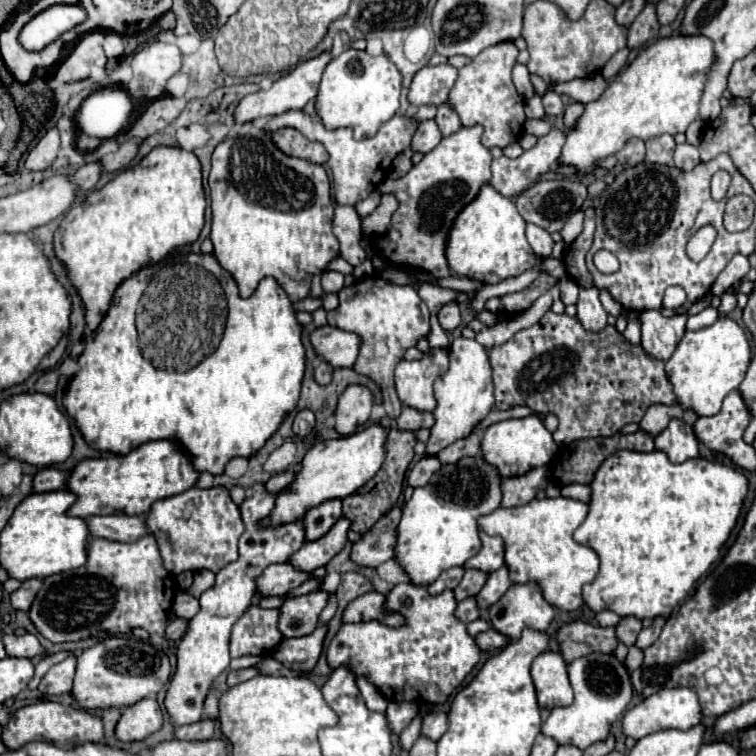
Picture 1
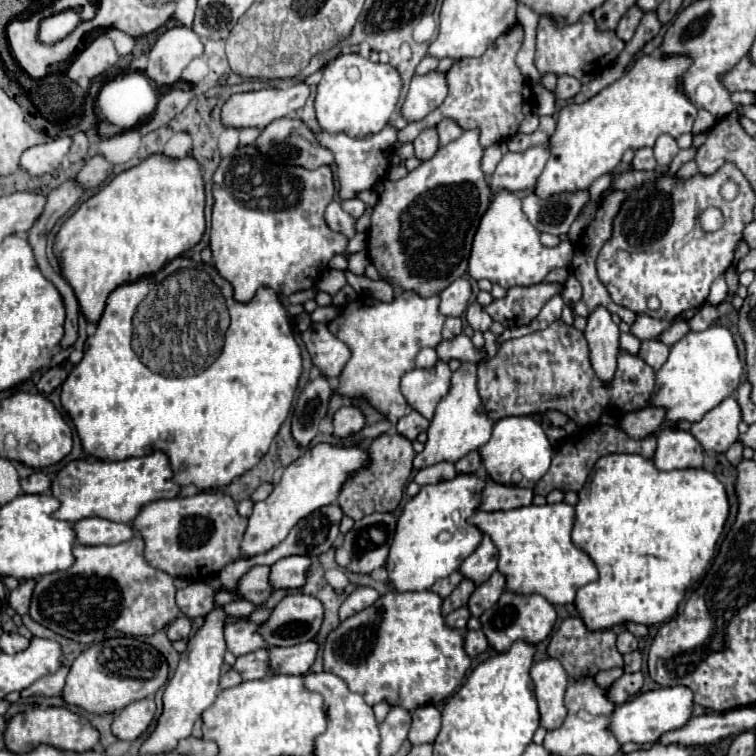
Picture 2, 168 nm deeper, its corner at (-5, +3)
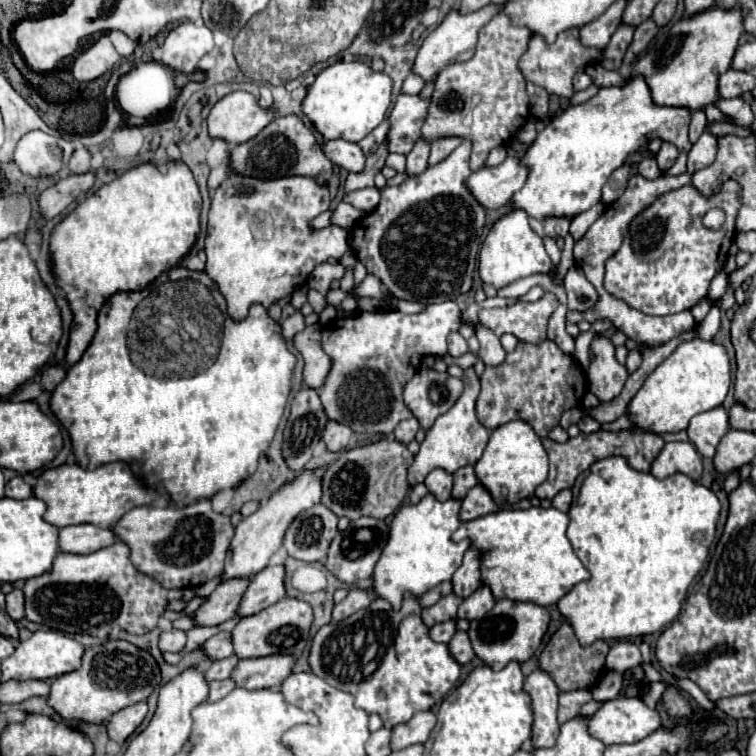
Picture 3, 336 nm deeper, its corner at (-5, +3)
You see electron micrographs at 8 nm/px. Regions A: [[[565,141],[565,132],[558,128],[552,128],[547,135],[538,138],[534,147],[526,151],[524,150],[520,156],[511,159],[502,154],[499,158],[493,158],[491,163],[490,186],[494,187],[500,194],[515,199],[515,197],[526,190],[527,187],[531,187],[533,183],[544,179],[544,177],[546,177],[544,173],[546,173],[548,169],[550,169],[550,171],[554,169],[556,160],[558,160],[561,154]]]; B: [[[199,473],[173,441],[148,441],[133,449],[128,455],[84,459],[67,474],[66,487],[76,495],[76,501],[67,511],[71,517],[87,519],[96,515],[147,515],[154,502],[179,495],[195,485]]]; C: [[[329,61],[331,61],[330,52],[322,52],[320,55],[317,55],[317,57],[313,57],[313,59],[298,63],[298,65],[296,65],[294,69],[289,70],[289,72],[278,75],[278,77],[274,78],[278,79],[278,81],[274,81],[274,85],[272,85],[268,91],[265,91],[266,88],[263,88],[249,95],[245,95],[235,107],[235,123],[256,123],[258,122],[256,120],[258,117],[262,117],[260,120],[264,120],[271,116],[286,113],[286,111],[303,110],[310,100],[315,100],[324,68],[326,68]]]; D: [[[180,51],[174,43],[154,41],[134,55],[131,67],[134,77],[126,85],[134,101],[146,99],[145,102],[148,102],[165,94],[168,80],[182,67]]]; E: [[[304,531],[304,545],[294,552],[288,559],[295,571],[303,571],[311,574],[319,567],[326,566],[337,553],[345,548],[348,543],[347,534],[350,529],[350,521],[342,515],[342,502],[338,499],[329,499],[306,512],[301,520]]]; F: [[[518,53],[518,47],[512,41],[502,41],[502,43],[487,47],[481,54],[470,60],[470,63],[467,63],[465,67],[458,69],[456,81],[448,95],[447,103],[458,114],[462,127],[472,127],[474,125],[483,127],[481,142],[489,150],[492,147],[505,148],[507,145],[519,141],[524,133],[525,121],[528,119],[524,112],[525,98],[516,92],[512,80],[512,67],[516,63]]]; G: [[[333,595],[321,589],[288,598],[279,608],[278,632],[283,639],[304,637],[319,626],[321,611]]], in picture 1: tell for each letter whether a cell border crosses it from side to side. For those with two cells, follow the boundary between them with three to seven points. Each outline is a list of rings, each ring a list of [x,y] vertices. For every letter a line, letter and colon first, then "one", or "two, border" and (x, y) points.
A: one
B: one
C: one
D: one
E: two, border (342, 515), (326, 534), (315, 541), (305, 542)
F: one
G: one

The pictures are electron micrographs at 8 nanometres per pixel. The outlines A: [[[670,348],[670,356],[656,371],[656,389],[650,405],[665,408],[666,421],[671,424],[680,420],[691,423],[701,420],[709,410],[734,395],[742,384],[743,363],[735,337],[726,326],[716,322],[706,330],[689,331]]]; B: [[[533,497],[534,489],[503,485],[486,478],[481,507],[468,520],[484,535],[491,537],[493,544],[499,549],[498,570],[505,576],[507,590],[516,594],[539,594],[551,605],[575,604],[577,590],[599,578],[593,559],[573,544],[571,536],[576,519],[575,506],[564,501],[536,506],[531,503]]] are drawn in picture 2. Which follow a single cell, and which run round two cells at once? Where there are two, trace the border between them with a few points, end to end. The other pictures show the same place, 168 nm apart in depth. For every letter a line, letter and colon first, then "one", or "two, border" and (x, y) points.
A: one
B: two, border (531, 504), (510, 509), (479, 510)

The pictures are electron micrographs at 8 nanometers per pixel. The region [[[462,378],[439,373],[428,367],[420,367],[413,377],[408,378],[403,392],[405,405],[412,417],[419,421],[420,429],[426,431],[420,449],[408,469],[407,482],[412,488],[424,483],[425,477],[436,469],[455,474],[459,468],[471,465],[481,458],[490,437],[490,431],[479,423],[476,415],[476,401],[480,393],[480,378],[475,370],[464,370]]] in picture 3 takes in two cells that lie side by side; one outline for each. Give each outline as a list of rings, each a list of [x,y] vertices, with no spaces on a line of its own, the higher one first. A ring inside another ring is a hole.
[[[422,366],[408,378],[403,392],[405,405],[424,431],[429,431],[438,416],[447,413],[463,393],[463,379],[449,376],[447,382],[447,377],[447,373]]]
[[[469,368],[464,370],[462,377],[464,382],[463,393],[457,399],[457,403],[447,413],[438,416],[429,431],[426,431],[424,440],[420,442],[420,449],[414,456],[414,461],[408,469],[407,482],[412,488],[417,484],[424,483],[425,477],[436,469],[455,474],[459,468],[471,465],[481,458],[490,437],[490,431],[479,423],[476,415],[476,401],[480,393],[480,378],[476,376],[475,370]]]

